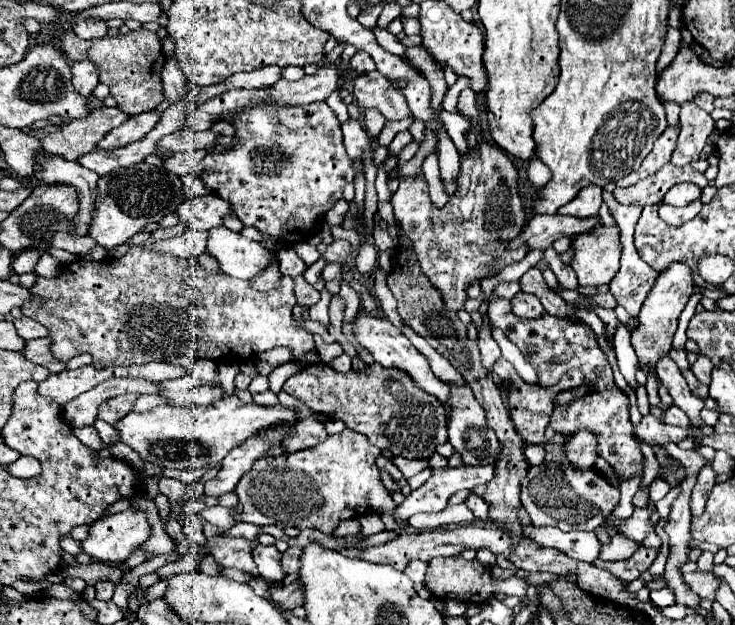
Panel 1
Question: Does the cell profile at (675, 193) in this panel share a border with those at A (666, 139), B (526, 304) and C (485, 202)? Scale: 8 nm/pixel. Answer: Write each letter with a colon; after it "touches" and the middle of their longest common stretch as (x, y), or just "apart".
A: apart
B: apart
C: apart

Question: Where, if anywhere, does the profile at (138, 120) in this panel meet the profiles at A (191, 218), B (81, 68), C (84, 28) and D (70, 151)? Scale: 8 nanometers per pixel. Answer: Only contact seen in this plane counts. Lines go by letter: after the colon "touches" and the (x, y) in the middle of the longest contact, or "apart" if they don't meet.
A: apart
B: apart
C: apart
D: touches (111, 130)

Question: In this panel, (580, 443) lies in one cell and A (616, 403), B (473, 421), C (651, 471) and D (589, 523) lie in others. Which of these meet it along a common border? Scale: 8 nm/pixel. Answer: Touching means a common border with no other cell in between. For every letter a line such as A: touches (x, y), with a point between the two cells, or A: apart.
A: touches (596, 442)
B: apart
C: apart
D: touches (570, 460)

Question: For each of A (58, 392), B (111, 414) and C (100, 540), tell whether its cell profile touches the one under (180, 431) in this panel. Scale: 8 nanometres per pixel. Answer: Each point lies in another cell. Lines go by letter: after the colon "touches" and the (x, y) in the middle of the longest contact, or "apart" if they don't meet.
A: apart
B: touches (123, 417)
C: apart

